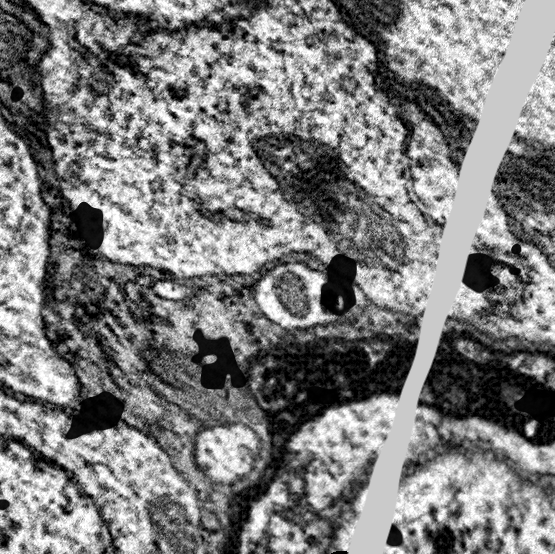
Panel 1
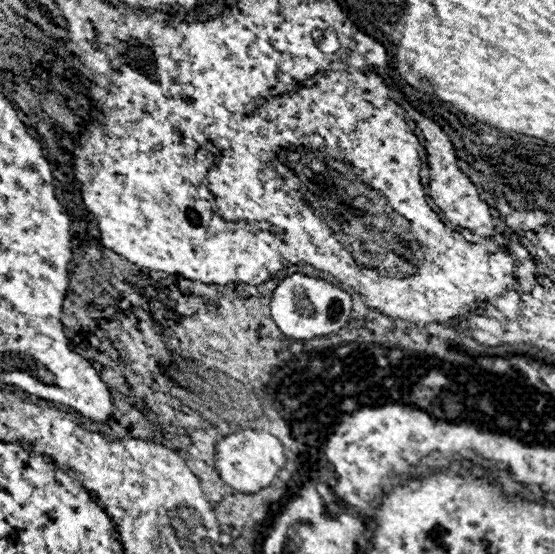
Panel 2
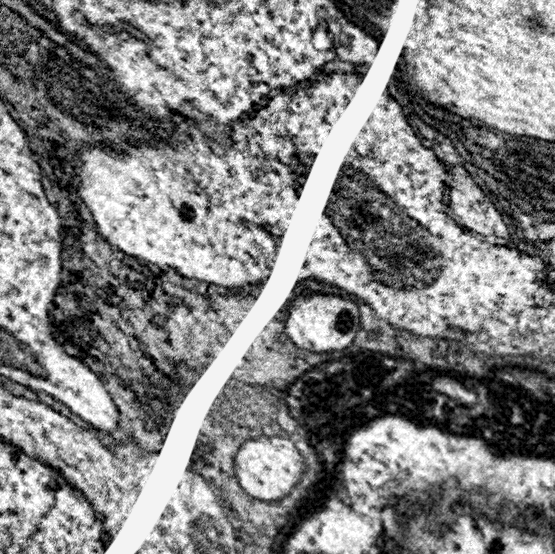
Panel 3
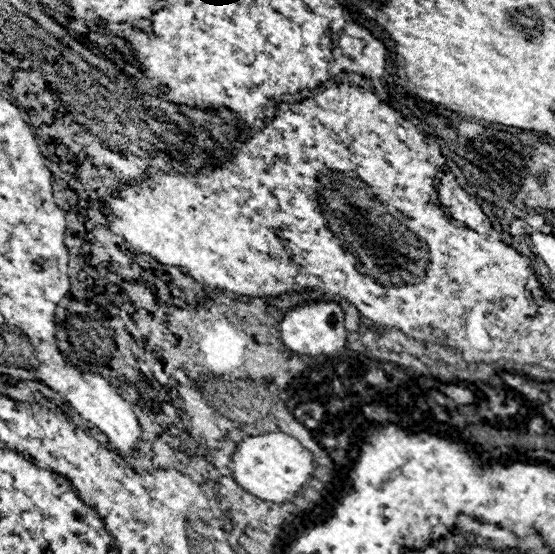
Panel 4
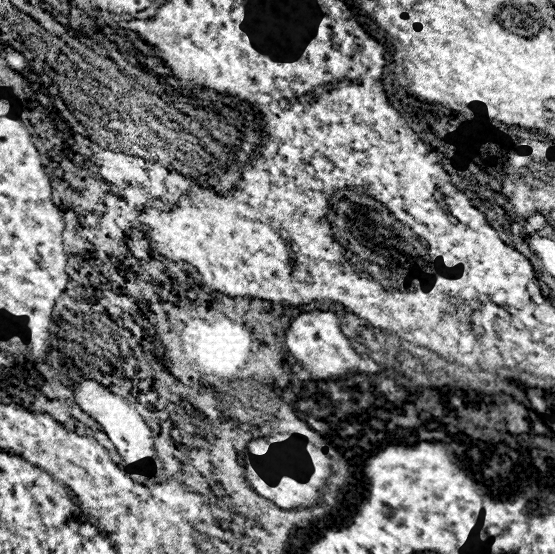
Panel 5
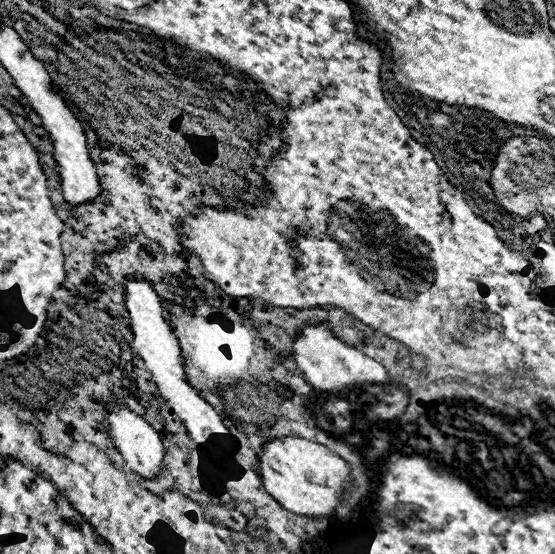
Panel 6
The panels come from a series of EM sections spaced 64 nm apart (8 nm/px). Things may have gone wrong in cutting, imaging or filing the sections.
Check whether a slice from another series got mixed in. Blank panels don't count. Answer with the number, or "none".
none

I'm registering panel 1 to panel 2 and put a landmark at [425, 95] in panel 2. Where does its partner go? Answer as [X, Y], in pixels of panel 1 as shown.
[412, 91]

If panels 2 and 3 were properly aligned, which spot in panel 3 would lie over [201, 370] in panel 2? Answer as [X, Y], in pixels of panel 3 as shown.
[192, 365]

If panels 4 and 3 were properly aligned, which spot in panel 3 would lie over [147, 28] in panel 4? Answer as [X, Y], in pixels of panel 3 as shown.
[140, 24]

